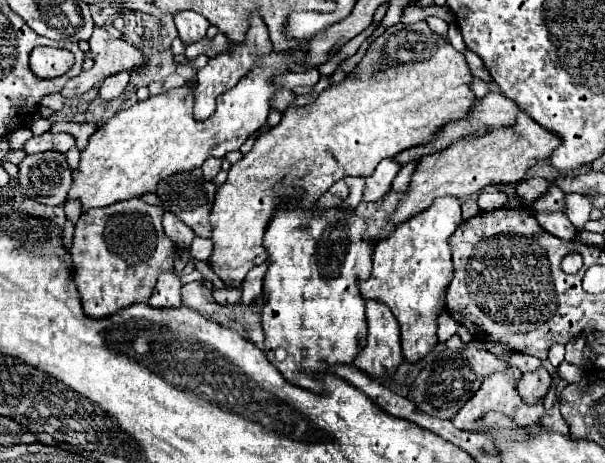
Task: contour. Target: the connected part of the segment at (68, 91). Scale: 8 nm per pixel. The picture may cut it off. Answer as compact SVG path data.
M98 26L90 38L90 56L94 60L94 66L66 82L60 92L64 98L82 96L108 76L114 76L118 72L134 72L146 66L146 54L140 48L112 38L104 28Z

